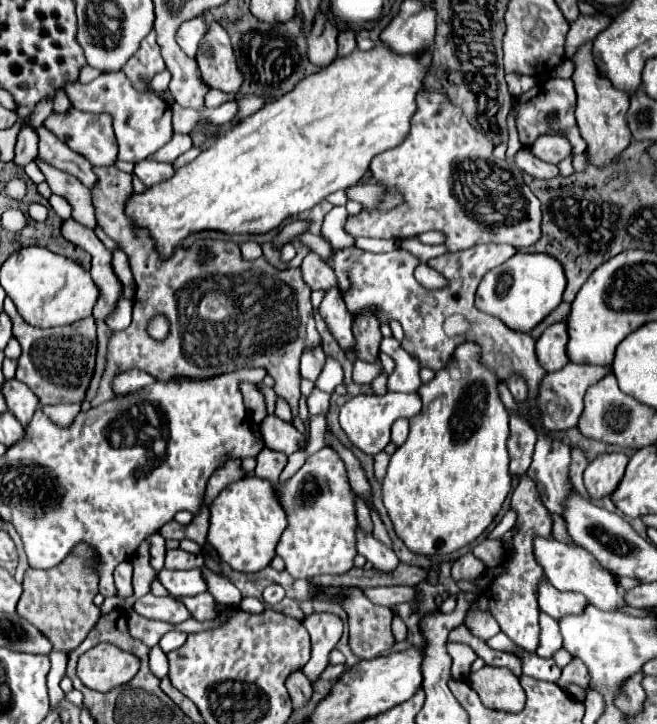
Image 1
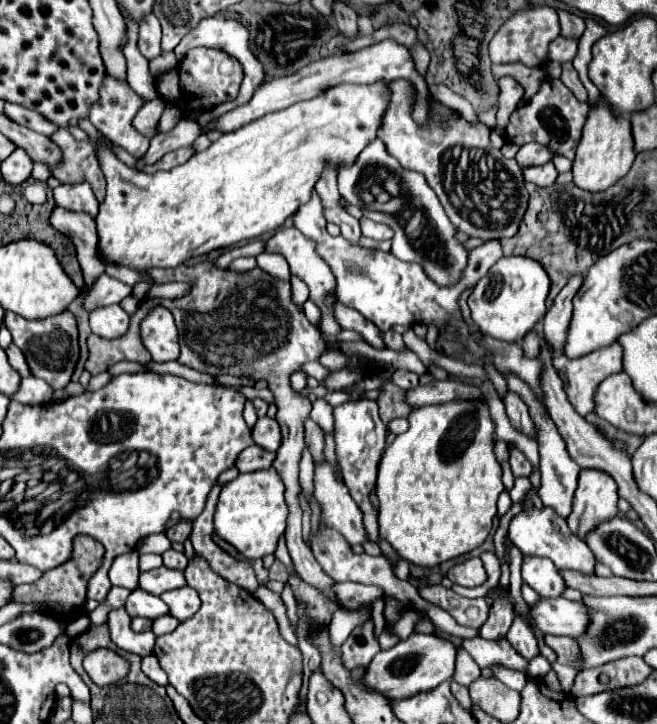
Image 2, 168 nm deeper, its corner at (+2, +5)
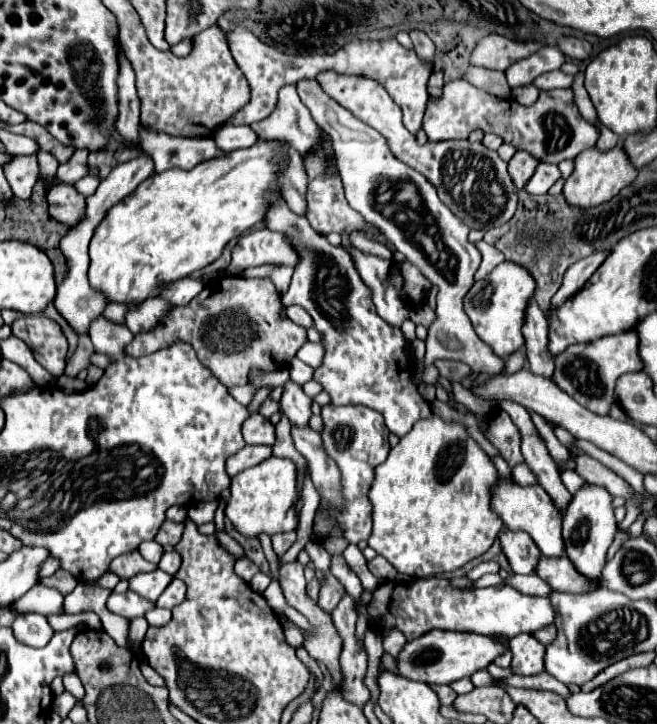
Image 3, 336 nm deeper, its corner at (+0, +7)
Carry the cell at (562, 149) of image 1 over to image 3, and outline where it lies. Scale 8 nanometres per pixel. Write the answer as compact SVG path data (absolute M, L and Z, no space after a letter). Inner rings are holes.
M517 151L509 159L507 169L509 169L509 175L513 177L513 185L517 185L517 191L521 191L525 187L525 183L531 179L535 167L537 167L537 159L529 157L529 153L525 153L525 151Z

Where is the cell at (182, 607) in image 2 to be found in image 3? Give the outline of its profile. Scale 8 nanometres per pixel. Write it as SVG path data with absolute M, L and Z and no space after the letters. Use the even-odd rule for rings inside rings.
M173 577L173 581L167 585L167 589L161 593L161 597L155 601L157 607L167 607L173 609L175 605L179 605L185 599L185 583L181 583L177 577Z

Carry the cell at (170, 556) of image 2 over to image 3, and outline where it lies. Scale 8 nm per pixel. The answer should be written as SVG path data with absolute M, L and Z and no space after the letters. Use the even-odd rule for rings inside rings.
M165 551L163 557L161 557L161 561L159 561L159 569L165 571L165 573L169 573L169 575L175 575L177 569L179 569L179 565L181 565L181 557L179 557L177 551Z

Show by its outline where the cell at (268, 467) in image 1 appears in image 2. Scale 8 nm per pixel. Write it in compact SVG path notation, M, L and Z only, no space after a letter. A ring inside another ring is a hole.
M251 445L247 447L239 457L237 457L237 467L241 473L245 471L259 471L259 469L271 469L275 461L275 453L271 451L265 451L263 447L259 445Z

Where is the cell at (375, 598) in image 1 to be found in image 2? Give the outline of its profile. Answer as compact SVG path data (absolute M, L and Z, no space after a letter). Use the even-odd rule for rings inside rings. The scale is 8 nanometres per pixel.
M335 583L335 593L339 597L339 601L349 607L349 609L357 609L363 605L373 605L373 601L383 599L385 593L379 591L379 587L371 587L371 585L363 585L363 583Z

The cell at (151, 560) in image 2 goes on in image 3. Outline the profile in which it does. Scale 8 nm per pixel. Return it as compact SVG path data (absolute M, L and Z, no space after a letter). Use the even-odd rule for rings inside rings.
M131 551L131 553L119 555L119 557L115 557L115 559L111 561L111 565L109 565L109 571L115 573L119 579L129 579L129 577L133 577L133 575L137 575L137 573L149 573L149 571L153 571L153 569L157 569L157 565L145 561L145 559L139 555L139 551Z

